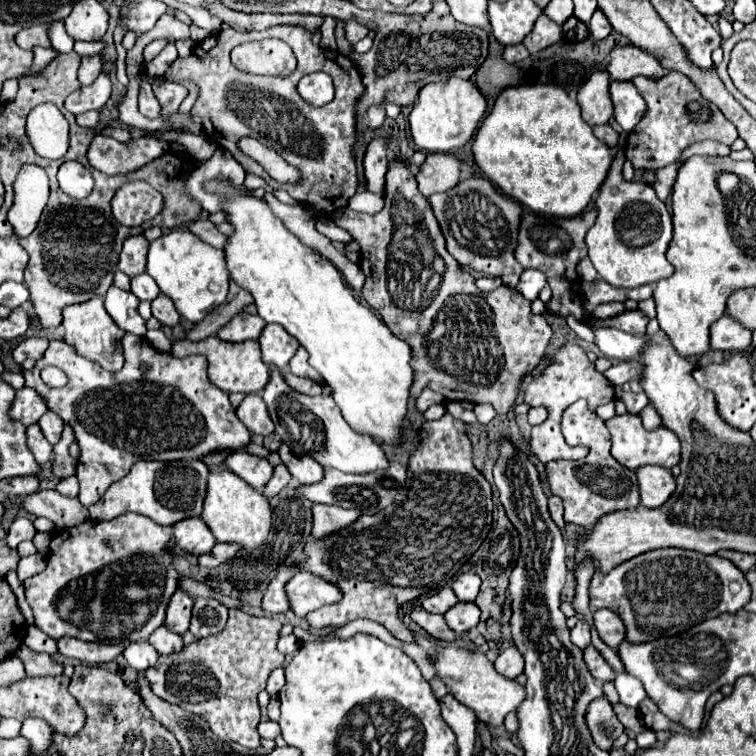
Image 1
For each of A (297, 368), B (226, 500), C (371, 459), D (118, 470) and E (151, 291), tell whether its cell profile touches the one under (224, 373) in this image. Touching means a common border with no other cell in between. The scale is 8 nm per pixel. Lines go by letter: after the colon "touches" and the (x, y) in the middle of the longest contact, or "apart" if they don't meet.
A: apart
B: apart
C: touches (268, 380)
D: touches (207, 369)
E: apart

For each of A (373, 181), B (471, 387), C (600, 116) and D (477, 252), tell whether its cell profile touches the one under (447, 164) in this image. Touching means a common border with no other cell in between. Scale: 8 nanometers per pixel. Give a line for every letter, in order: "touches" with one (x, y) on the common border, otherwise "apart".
A: apart
B: touches (418, 189)
C: apart
D: touches (445, 191)

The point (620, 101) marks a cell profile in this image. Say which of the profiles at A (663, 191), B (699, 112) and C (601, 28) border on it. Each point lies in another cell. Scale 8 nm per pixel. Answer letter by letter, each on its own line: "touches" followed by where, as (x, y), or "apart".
A: apart
B: touches (645, 104)
C: apart

